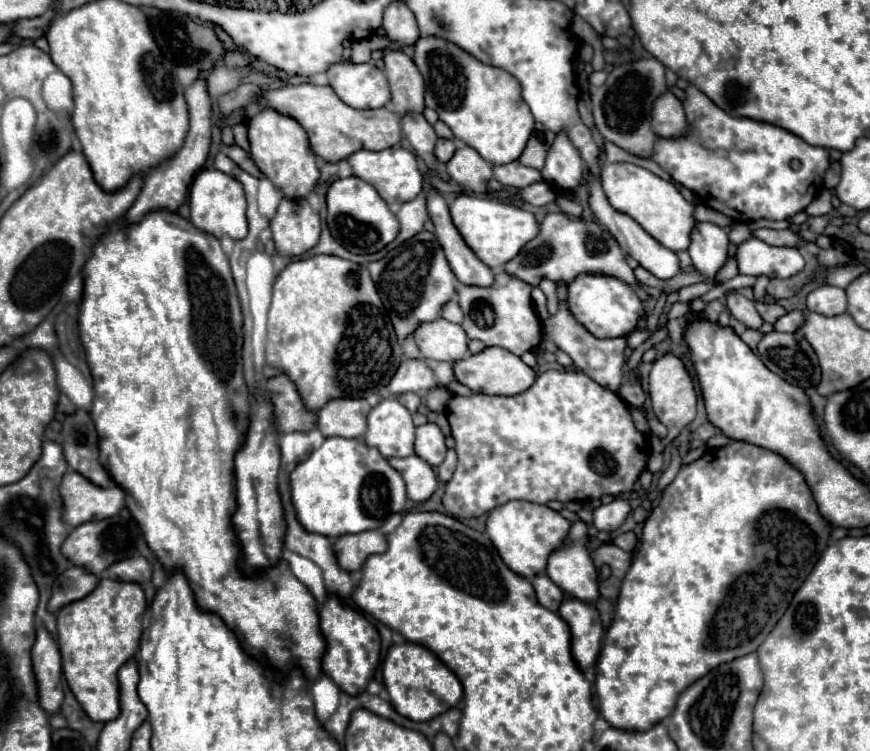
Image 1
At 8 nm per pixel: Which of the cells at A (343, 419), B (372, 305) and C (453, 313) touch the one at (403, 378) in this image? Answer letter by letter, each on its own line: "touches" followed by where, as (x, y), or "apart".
A: apart
B: touches (394, 372)
C: apart

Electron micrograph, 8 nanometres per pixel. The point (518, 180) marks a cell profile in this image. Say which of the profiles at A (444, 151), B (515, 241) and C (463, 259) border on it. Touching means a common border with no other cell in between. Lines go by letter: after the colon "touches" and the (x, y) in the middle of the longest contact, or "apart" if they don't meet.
A: apart
B: apart
C: apart

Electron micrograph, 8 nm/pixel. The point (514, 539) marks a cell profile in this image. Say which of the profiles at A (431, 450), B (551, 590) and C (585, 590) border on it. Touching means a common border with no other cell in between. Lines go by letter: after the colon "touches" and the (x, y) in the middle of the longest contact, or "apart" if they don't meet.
A: apart
B: touches (537, 573)
C: touches (558, 548)

